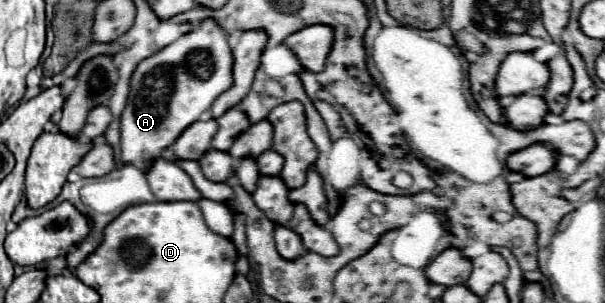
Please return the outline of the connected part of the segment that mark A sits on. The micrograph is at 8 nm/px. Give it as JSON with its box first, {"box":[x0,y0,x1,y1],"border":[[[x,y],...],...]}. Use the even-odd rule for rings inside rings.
{"box":[121,19,233,171],"border":[[[203,19],[193,31],[185,33],[179,41],[163,47],[159,53],[143,59],[131,75],[131,91],[127,107],[121,115],[121,159],[123,163],[137,165],[147,171],[151,161],[161,155],[193,121],[201,119],[215,99],[233,83],[233,55],[229,55],[229,39],[223,27],[213,19]]]}

